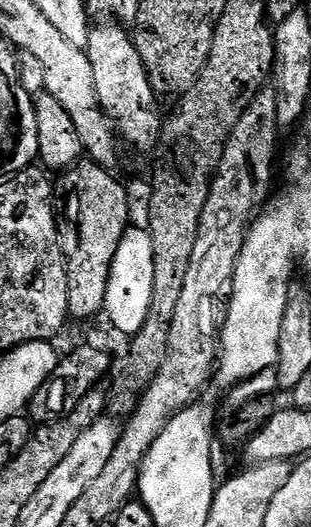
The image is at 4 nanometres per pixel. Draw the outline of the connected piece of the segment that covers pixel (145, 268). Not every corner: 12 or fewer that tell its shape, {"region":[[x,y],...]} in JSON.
{"region":[[128,227],[105,290],[105,316],[127,338],[149,318],[153,242]]}

